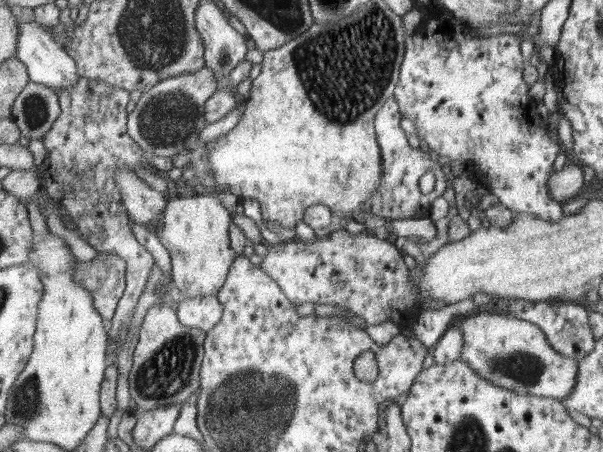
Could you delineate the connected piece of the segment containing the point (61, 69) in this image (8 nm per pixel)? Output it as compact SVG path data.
M23 22L19 24L19 45L17 47L17 58L28 67L29 76L33 82L47 85L57 94L60 90L73 86L79 77L77 62L66 52L63 46L57 44L47 30L43 30L37 22Z

